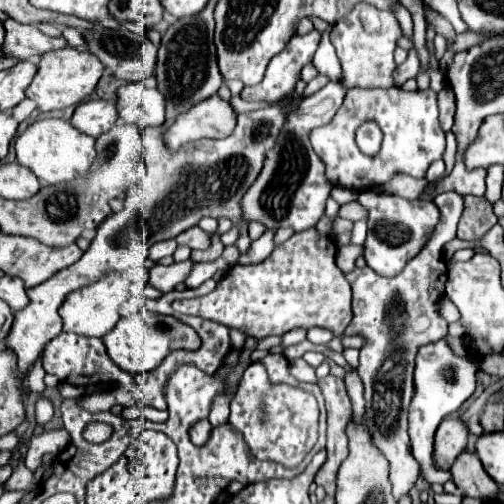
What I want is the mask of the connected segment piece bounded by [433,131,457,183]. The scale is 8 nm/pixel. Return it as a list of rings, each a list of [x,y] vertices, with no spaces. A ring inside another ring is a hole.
[[[448,131],[446,133],[446,148],[443,154],[443,160],[446,165],[446,171],[444,172],[444,175],[440,177],[440,179],[437,179],[433,183],[438,183],[438,181],[442,181],[444,177],[450,174],[450,171],[452,171],[455,164],[456,149],[457,149],[457,142],[455,135],[453,134],[452,131]]]

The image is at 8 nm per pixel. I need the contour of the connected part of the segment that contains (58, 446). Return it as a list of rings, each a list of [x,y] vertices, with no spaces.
[[[50,429],[40,435],[32,435],[30,439],[30,449],[26,455],[26,467],[30,471],[36,471],[42,465],[42,455],[44,453],[54,453],[58,455],[70,441],[70,433],[66,429]]]

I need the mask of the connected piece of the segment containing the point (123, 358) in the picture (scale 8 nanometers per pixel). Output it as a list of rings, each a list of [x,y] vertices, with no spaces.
[[[142,309],[142,311],[134,313],[134,315],[122,317],[116,323],[116,327],[102,337],[102,341],[104,341],[106,349],[108,349],[110,359],[120,369],[124,369],[124,371],[128,371],[132,375],[154,371],[172,351],[178,351],[178,349],[198,351],[200,349],[200,337],[190,325],[178,321],[176,317],[148,313],[146,309]]]

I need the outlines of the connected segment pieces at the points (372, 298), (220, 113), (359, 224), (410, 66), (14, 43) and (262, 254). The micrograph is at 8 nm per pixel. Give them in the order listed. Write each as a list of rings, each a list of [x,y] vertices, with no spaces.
[[[454,191],[438,195],[434,203],[438,205],[442,219],[426,247],[404,267],[402,273],[394,277],[382,277],[370,267],[356,267],[346,275],[348,283],[352,285],[354,311],[354,319],[346,327],[346,335],[366,337],[366,345],[360,349],[358,367],[366,399],[364,423],[374,447],[378,447],[378,451],[390,463],[392,495],[398,503],[412,491],[420,473],[420,467],[412,457],[408,437],[408,407],[414,397],[414,355],[424,343],[438,341],[448,333],[448,323],[438,315],[436,309],[448,279],[442,247],[456,237],[456,225],[464,209],[464,199]]]
[[[212,95],[196,103],[190,111],[180,113],[164,131],[164,143],[170,151],[178,151],[186,143],[200,139],[224,139],[236,123],[236,113],[228,101]]]
[[[356,221],[352,229],[352,243],[364,245],[364,239],[366,239],[366,221]]]
[[[412,45],[412,49],[408,51],[408,59],[396,69],[396,73],[394,73],[394,81],[396,81],[396,85],[402,85],[404,81],[416,77],[418,73],[420,73],[420,57],[418,57],[418,49],[416,49],[416,45]]]
[[[6,19],[4,29],[6,29],[6,41],[2,47],[4,57],[36,59],[48,51],[56,51],[68,45],[64,37],[48,37],[40,33],[36,27],[18,23],[14,19]]]
[[[264,231],[264,235],[260,239],[252,241],[250,249],[238,257],[238,263],[240,265],[252,265],[252,263],[258,263],[258,261],[266,259],[274,249],[272,237],[274,237],[274,231]]]

